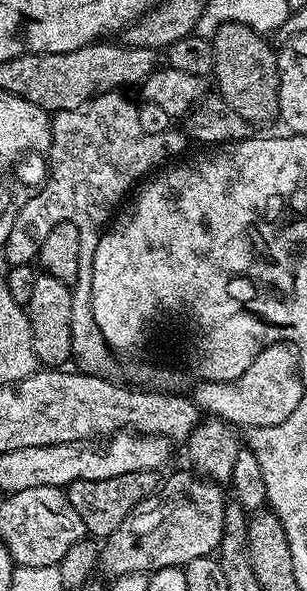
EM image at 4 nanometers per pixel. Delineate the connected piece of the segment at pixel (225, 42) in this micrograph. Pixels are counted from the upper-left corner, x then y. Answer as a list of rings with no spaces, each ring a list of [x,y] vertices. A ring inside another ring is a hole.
[[[226,22],[218,27],[216,33],[211,36],[213,49],[213,72],[212,77],[216,79],[216,91],[221,98],[236,109],[238,113],[251,124],[258,125],[270,121],[278,115],[278,89],[279,73],[277,52],[263,40],[259,32],[252,30],[239,22]]]

